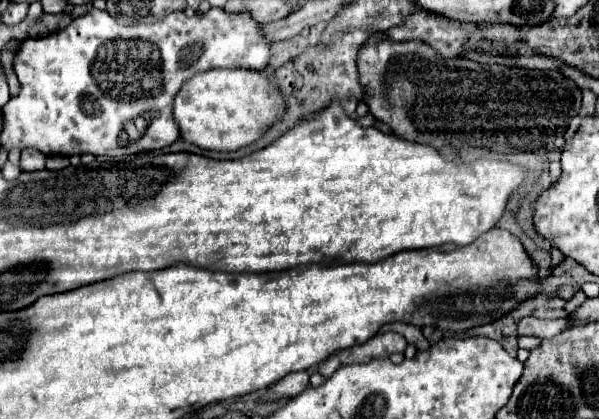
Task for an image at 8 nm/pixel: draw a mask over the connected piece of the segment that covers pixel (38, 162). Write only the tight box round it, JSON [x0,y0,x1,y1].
[22,148,46,170]

